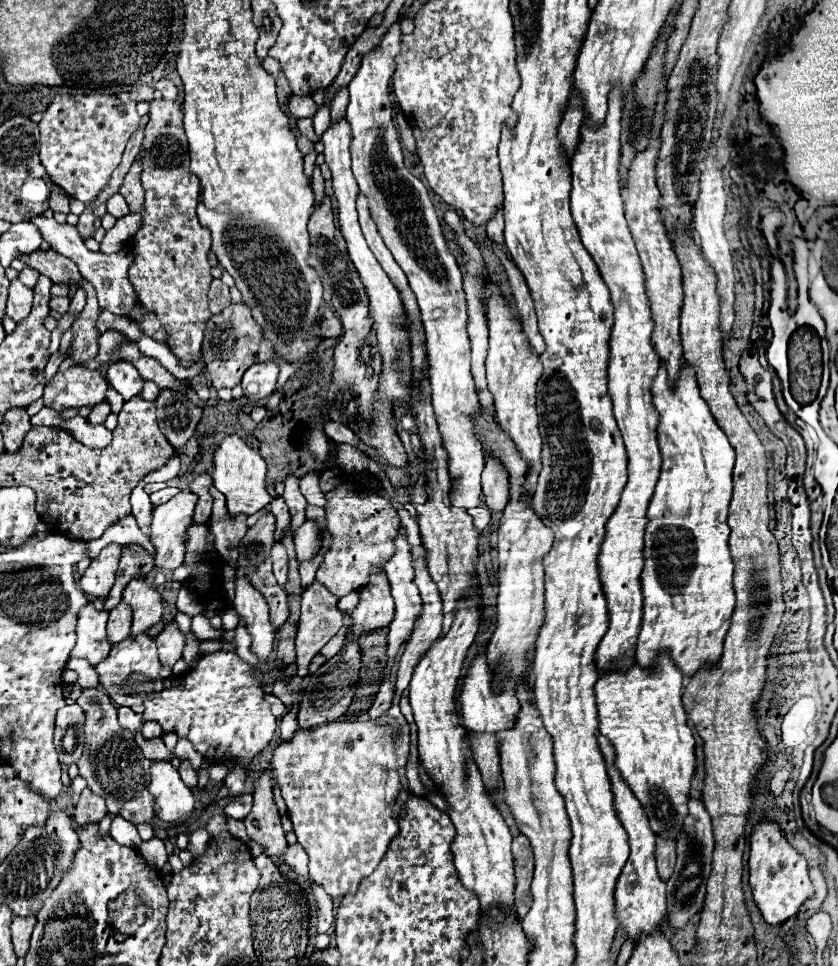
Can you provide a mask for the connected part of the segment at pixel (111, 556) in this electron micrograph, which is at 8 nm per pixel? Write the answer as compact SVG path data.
M109 544L107 548L101 550L101 554L89 564L87 572L81 578L81 590L87 596L95 598L107 598L115 576L119 568L119 558L121 558L121 546Z

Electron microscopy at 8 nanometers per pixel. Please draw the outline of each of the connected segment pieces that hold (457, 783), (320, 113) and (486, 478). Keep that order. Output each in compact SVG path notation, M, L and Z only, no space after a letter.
M467 596L467 600L459 600L451 632L443 638L437 638L415 668L413 680L409 684L409 700L419 726L419 760L433 784L445 796L447 814L455 826L451 852L459 878L467 890L477 894L483 912L493 906L503 906L515 914L515 872L511 858L513 836L487 794L481 772L473 762L467 730L459 720L461 716L457 710L457 682L461 678L467 650L473 644L479 628L477 602L479 596Z
M323 104L323 108L319 108L317 110L317 114L313 116L313 128L315 128L315 134L317 134L317 138L321 138L323 136L323 132L327 130L327 126L329 126L329 104Z
M487 456L483 470L483 498L491 512L501 512L509 500L509 478L499 460Z

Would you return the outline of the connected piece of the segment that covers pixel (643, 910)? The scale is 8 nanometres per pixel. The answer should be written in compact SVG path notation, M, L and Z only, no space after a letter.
M599 734L599 748L603 752L605 764L607 764L607 774L611 780L611 790L613 790L613 806L617 810L619 822L623 824L627 836L629 836L629 846L631 846L631 856L617 880L615 888L615 902L617 902L617 920L619 926L625 926L627 938L635 940L641 934L651 934L661 926L661 920L665 918L665 882L659 880L657 868L655 868L655 834L649 828L647 814L639 800L635 800L635 794L631 788L627 788L627 782L619 776L619 770L615 768L615 748L613 744Z

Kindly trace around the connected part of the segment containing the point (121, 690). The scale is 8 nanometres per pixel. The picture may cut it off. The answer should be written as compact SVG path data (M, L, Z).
M137 634L137 636L129 636L127 640L115 644L109 652L109 656L105 660L101 660L95 666L97 674L99 674L99 682L105 688L105 692L109 694L111 702L115 706L135 706L135 704L143 704L143 700L151 694L151 692L159 692L159 688L163 688L163 680L159 678L159 670L161 670L161 662L157 658L157 648L155 648L155 640L149 634Z

